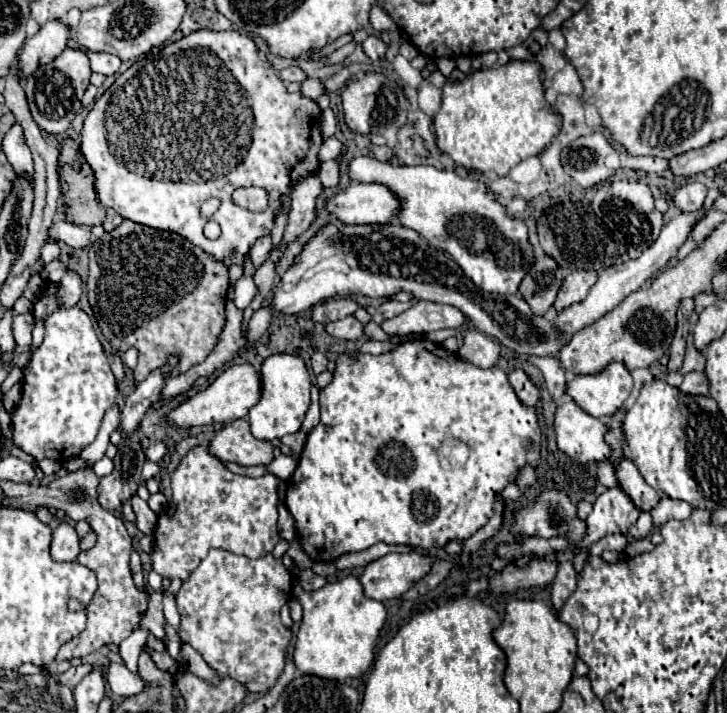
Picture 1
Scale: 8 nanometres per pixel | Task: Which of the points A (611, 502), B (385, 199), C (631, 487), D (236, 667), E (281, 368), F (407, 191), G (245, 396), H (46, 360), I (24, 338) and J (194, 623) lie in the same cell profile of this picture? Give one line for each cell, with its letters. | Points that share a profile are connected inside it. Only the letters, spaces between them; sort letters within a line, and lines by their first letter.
A
B
C
D J
E
F
G
H
I

